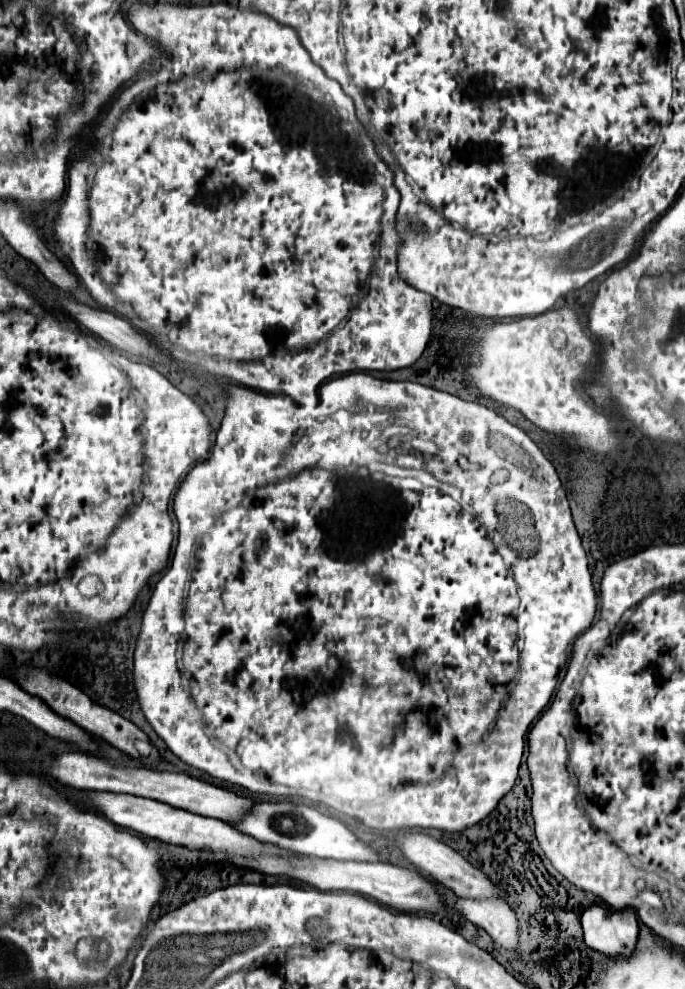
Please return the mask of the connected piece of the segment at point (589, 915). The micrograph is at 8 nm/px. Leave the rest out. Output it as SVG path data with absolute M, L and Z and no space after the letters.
M589 904L581 914L585 944L607 956L629 956L635 950L639 926L633 910L613 910Z

